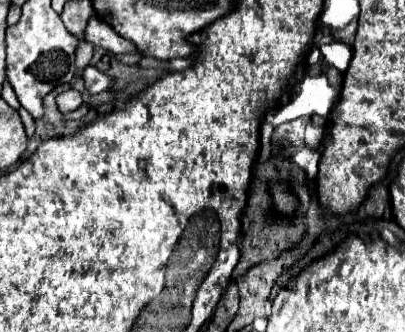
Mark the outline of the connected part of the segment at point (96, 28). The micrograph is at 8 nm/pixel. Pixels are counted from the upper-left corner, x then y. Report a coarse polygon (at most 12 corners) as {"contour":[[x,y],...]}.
{"contour":[[100,18],[82,34],[88,44],[110,54],[136,52]]}

